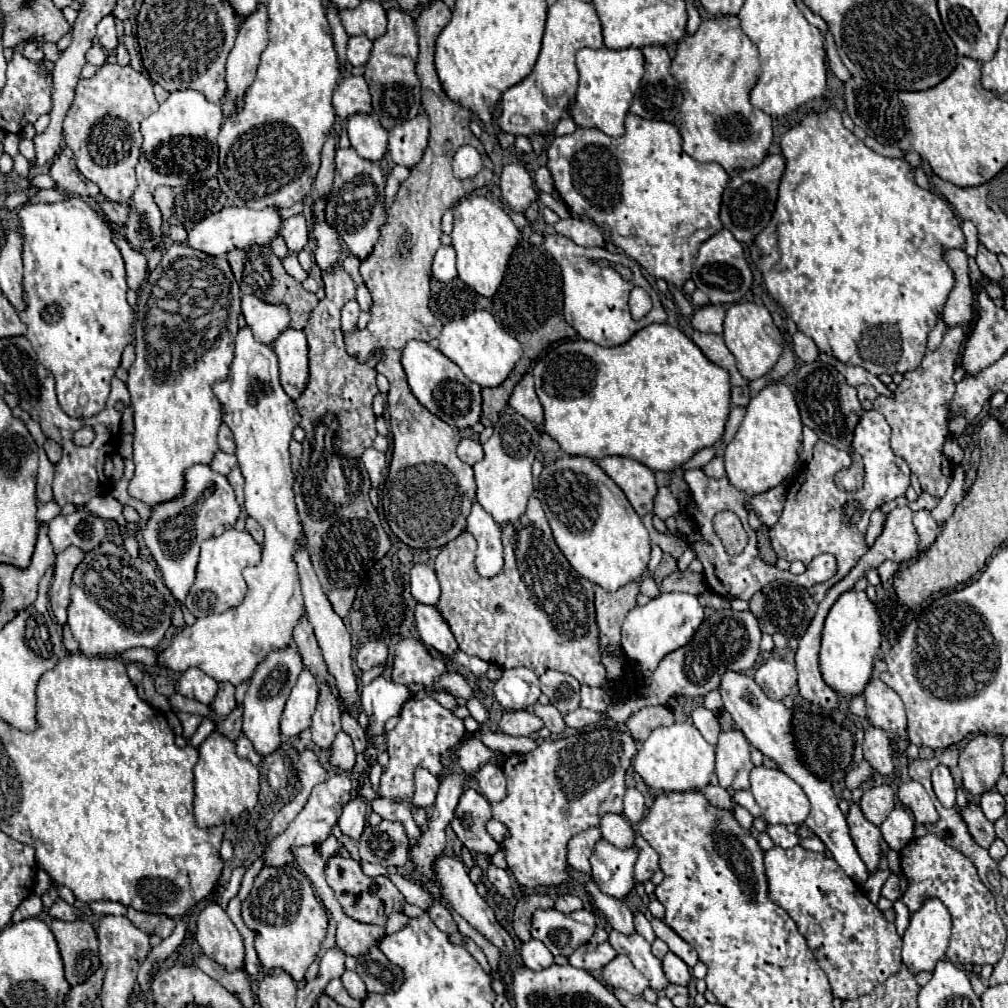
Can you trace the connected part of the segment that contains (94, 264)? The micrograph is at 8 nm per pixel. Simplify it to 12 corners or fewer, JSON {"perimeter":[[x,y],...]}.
{"perimeter":[[81,197],[23,205],[23,299],[71,417],[133,341],[125,265]]}

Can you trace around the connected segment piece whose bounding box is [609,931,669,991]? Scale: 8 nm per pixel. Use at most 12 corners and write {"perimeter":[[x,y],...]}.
{"perimeter":[[609,933],[617,953],[627,955],[647,975],[649,987],[661,991],[667,979],[651,945],[639,935]]}

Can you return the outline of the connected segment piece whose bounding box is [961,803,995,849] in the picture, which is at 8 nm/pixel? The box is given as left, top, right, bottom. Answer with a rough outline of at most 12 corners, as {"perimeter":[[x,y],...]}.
{"perimeter":[[979,805],[961,811],[975,843],[989,849],[995,841],[993,823]]}

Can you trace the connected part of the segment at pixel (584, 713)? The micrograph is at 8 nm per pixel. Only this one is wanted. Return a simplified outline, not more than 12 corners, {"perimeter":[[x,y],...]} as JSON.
{"perimeter":[[583,707],[563,717],[567,727],[583,729],[603,719]]}

